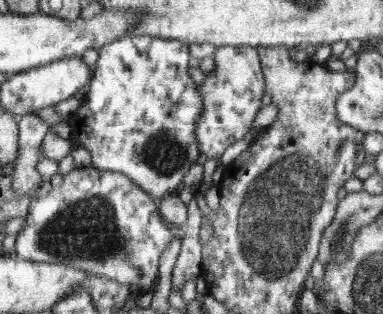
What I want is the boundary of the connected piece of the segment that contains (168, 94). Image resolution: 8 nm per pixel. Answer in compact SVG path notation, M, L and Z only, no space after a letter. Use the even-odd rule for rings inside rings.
M134 35L134 37L118 38L113 42L104 45L99 49L98 62L96 63L94 78L89 83L89 92L82 100L80 107L76 111L76 125L78 125L78 133L74 133L73 137L82 147L86 147L86 151L92 157L92 167L100 169L100 171L112 171L122 175L129 176L138 187L143 188L147 193L160 199L164 195L171 194L172 191L182 187L186 172L196 164L198 155L200 155L201 145L198 144L197 127L201 121L202 113L205 113L205 101L200 95L200 87L196 91L196 83L188 77L188 43L182 43L178 39L162 39L162 37L154 35Z

